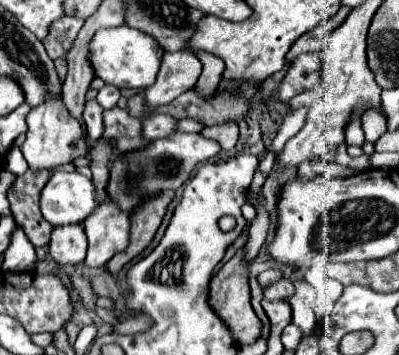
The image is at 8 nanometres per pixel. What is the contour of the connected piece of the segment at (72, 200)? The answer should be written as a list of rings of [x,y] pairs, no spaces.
[[[54,173],[42,189],[40,209],[48,223],[82,223],[94,209],[94,185],[80,173]]]

